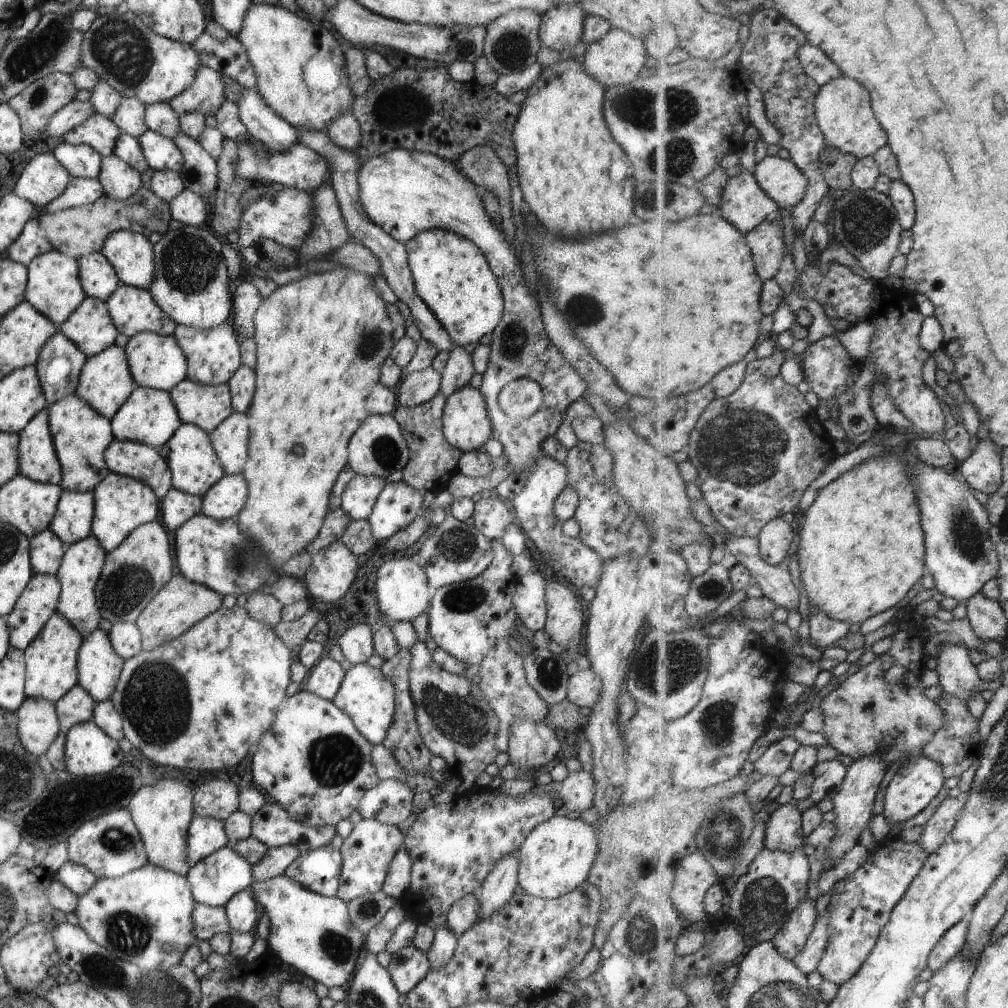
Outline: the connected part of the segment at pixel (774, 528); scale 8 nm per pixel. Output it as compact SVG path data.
M781 517L770 520L758 536L763 560L770 565L786 564L789 558L787 554L797 538L794 523Z

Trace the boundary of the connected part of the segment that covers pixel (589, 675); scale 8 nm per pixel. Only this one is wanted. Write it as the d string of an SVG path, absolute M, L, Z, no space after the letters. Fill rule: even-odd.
M578 669L567 678L566 700L576 708L586 706L591 709L591 704L599 698L600 687L601 682L595 671Z

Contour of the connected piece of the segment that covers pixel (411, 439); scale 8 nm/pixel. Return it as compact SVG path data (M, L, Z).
M437 392L424 403L404 407L399 404L392 415L402 430L409 454L408 461L402 468L402 481L423 494L426 490L438 493L446 488L449 477L456 472L457 459L463 454L452 447L442 433L442 408L446 396Z

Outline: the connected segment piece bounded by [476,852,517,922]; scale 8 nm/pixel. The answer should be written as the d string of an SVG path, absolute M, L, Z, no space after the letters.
M514 852L498 859L495 868L485 876L485 880L477 893L477 922L489 918L497 912L511 896L517 886L517 858Z

